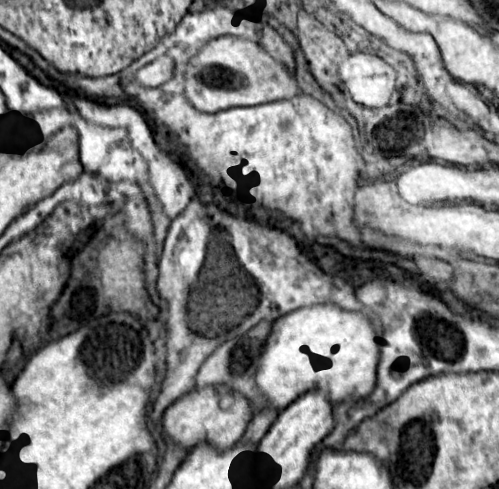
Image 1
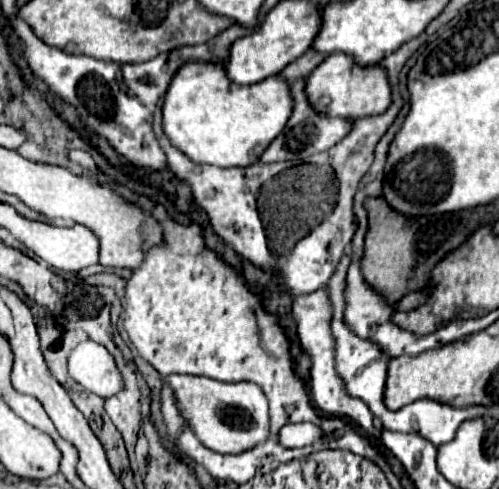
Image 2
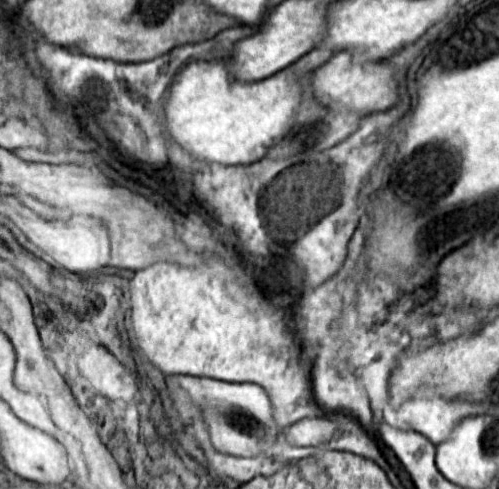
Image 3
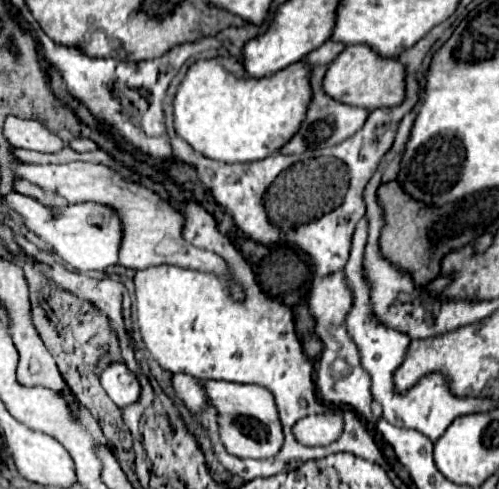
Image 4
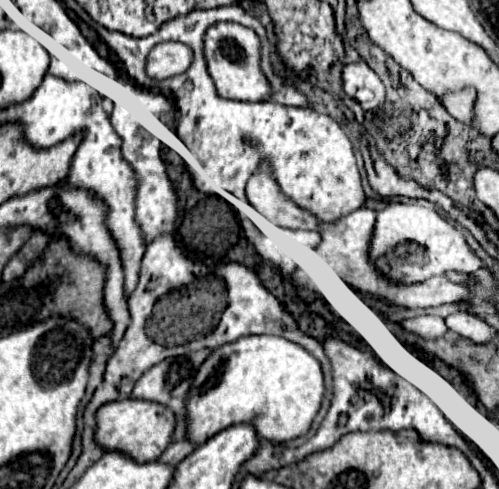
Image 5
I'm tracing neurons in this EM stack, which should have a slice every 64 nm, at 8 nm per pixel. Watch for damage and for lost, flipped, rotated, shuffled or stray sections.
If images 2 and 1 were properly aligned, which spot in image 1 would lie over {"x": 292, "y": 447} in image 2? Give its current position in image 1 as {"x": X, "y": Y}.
{"x": 147, "y": 65}

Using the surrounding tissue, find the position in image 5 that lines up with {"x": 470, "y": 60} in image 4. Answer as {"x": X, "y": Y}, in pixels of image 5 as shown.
{"x": 43, "y": 448}

